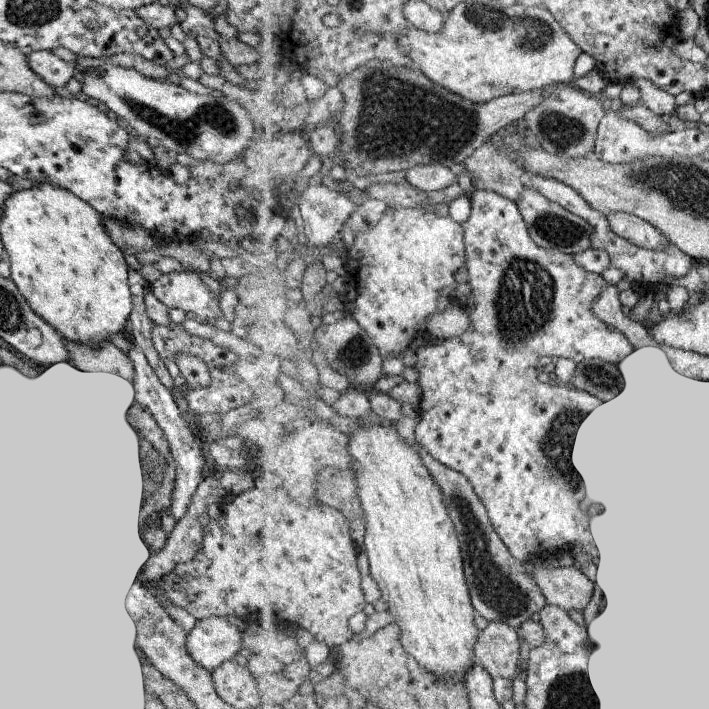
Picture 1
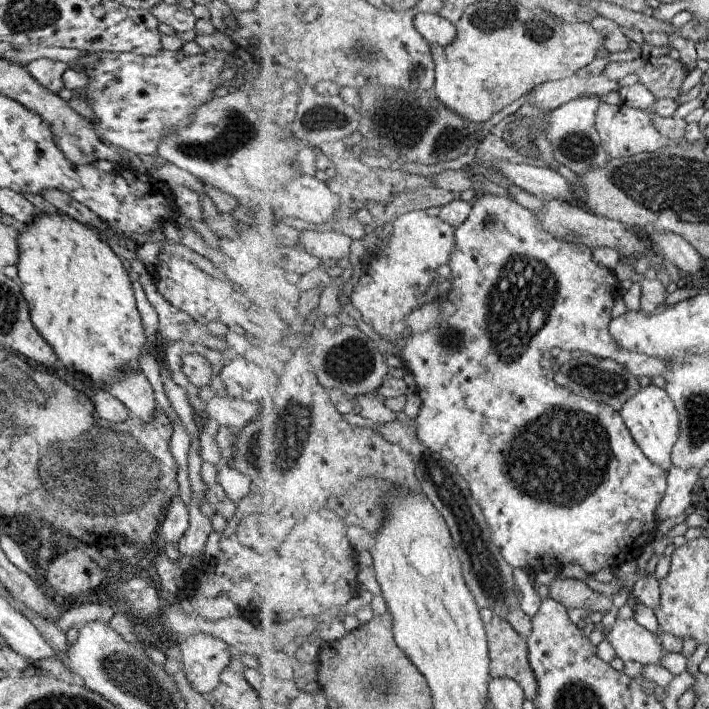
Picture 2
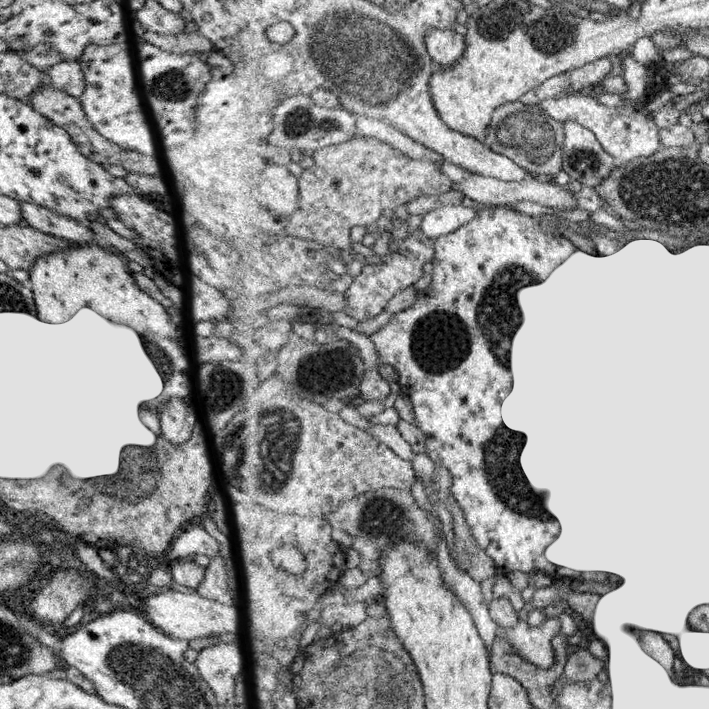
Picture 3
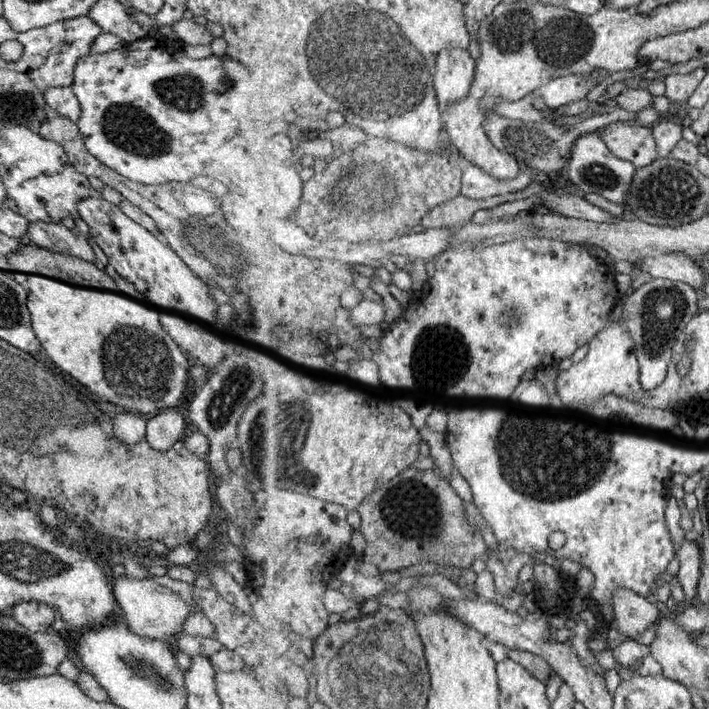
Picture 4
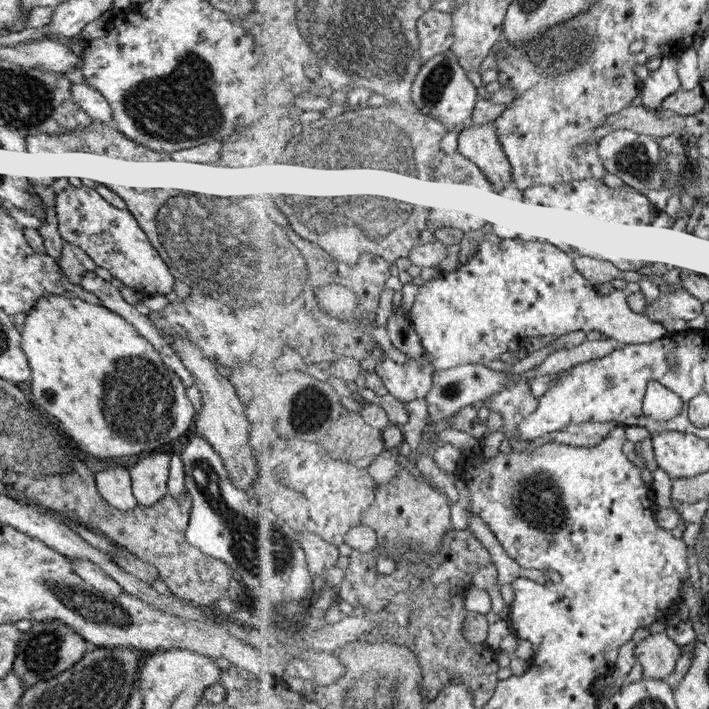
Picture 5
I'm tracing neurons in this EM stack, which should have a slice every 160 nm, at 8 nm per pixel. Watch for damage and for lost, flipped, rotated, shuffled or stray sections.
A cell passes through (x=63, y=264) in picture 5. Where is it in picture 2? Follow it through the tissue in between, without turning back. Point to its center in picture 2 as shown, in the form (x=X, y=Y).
(x=10, y=203)

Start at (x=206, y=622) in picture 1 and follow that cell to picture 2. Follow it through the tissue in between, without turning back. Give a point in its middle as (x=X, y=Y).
(x=203, y=658)

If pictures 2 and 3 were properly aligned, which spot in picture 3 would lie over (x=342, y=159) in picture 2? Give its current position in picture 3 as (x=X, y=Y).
(x=329, y=162)

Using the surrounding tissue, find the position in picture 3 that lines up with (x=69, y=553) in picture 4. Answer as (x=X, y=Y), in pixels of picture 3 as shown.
(x=80, y=559)

